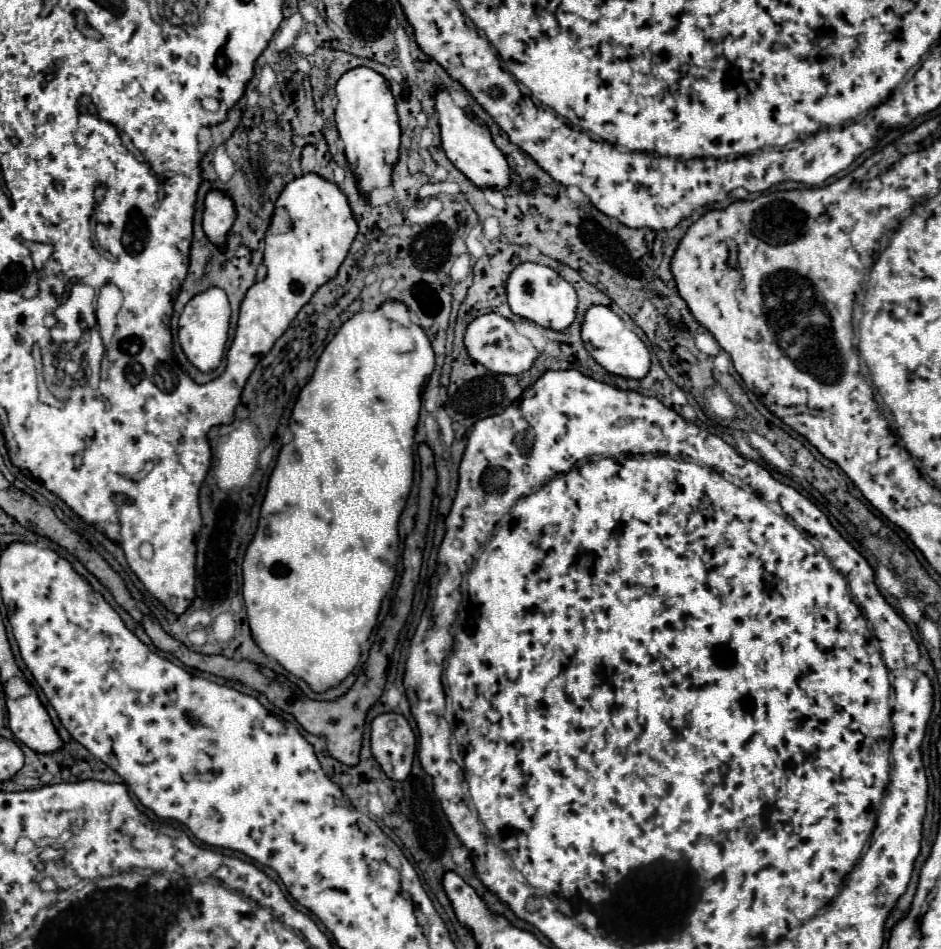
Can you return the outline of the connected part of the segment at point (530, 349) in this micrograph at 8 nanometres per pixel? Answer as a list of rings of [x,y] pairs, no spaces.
[[[494,312],[484,314],[468,324],[464,344],[466,344],[468,354],[476,362],[484,364],[488,370],[498,372],[498,374],[522,374],[526,370],[530,370],[530,366],[536,362],[536,358],[540,354],[534,348],[534,344],[514,328],[512,320],[508,320],[500,314],[494,314]]]

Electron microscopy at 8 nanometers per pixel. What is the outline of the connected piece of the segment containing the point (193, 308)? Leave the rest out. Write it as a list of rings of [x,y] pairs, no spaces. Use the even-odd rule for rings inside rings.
[[[208,288],[200,294],[196,294],[180,314],[178,340],[188,356],[188,360],[202,372],[214,370],[224,356],[224,346],[228,340],[228,322],[230,322],[230,302],[222,288]]]

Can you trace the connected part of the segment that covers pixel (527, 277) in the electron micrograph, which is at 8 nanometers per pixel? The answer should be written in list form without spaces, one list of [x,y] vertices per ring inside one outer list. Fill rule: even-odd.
[[[534,262],[518,264],[508,276],[506,292],[508,292],[508,304],[514,314],[528,318],[544,328],[564,330],[572,324],[576,316],[576,304],[578,304],[576,290],[550,266],[534,264]]]

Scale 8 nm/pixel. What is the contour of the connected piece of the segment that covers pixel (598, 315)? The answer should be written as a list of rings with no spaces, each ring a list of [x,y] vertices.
[[[590,306],[584,322],[582,322],[582,340],[590,356],[610,374],[626,376],[626,378],[644,378],[650,370],[650,352],[644,342],[624,326],[622,318],[612,312],[610,306]]]

